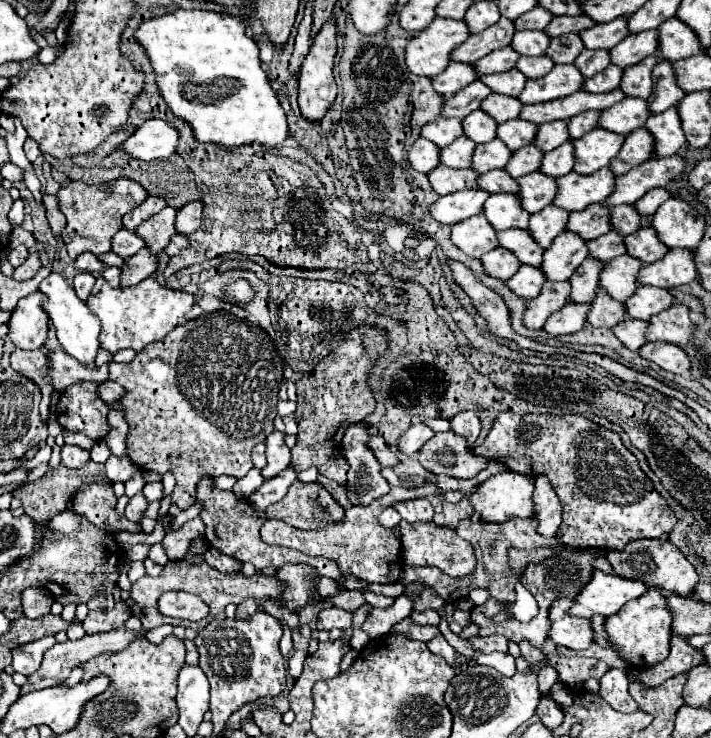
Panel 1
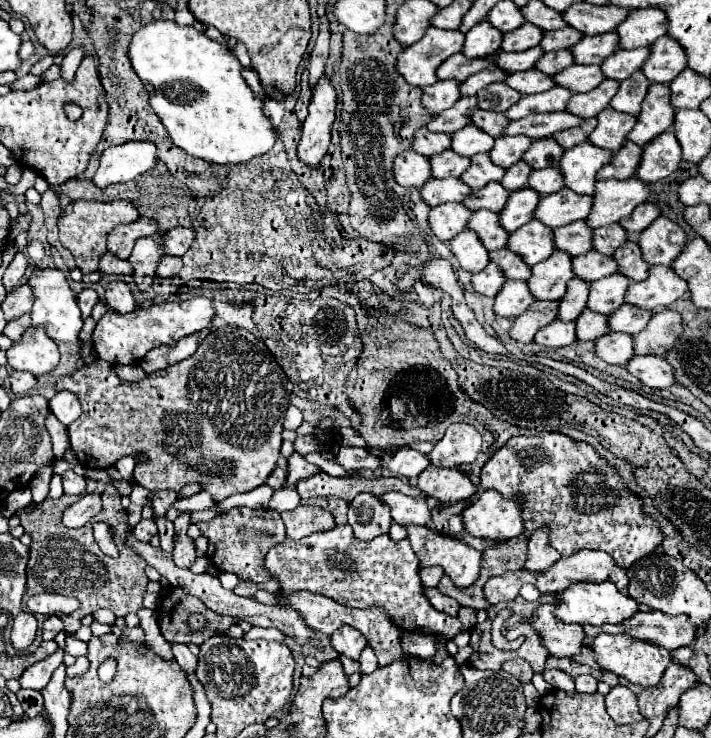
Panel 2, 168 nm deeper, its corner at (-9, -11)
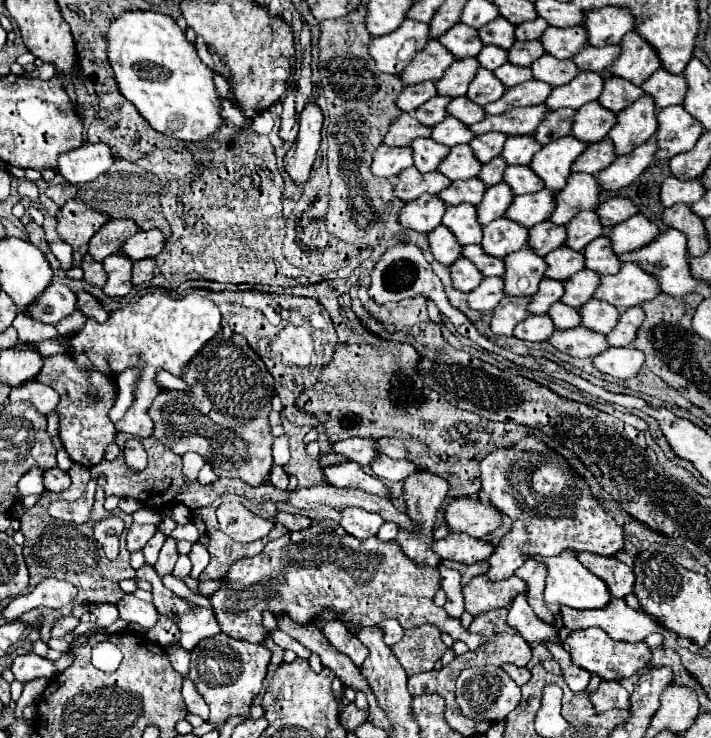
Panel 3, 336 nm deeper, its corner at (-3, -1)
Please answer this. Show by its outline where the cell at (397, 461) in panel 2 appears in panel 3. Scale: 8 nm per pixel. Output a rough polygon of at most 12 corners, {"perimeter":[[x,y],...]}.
{"perimeter":[[381,453],[371,461],[379,479],[403,481],[417,465]]}

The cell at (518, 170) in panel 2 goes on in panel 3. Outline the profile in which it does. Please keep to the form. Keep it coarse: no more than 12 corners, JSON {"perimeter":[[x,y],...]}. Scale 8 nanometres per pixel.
{"perimeter":[[499,155],[483,165],[479,177],[485,185],[503,181],[507,161]]}

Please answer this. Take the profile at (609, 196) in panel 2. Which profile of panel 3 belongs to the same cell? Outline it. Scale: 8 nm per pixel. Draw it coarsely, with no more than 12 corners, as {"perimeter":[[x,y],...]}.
{"perimeter":[[573,173],[557,193],[551,217],[567,225],[579,211],[595,211],[603,187],[595,175]]}

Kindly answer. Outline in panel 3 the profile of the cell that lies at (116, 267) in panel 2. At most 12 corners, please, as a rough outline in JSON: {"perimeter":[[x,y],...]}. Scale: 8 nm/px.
{"perimeter":[[89,253],[83,257],[81,267],[85,281],[105,285],[107,271]]}

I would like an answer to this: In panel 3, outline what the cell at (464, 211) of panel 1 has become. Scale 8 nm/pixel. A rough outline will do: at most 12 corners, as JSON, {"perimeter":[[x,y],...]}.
{"perimeter":[[433,195],[409,201],[399,221],[429,233],[447,211]]}

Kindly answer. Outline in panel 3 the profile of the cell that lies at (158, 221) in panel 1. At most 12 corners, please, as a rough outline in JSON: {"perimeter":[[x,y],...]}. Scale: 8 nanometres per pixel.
{"perimeter":[[115,253],[103,261],[107,295],[133,289],[133,261]]}

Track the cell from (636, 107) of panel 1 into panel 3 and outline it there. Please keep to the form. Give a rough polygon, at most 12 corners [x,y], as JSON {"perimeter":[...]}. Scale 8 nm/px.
{"perimeter":[[591,101],[577,111],[571,133],[587,143],[607,137],[617,113]]}

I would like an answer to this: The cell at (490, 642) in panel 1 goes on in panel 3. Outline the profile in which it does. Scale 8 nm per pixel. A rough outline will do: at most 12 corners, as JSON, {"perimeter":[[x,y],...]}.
{"perimeter":[[505,663],[503,669],[517,685],[525,685],[531,677],[527,667]]}

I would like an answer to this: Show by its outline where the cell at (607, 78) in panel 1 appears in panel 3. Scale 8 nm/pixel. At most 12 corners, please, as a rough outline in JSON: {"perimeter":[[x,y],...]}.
{"perimeter":[[581,71],[571,83],[553,87],[551,109],[579,109],[599,99],[605,79]]}

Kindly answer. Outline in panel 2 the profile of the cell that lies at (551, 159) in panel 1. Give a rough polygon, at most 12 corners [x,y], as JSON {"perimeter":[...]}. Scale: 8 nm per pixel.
{"perimeter":[[535,169],[527,187],[539,195],[563,189],[559,169]]}

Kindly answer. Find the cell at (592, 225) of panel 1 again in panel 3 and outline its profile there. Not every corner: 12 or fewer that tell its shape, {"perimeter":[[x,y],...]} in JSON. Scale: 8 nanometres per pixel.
{"perimeter":[[551,221],[529,229],[529,247],[543,257],[567,241],[567,229]]}

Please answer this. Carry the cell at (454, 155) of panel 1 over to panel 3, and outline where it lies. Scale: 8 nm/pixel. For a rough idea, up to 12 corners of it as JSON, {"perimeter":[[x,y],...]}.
{"perimeter":[[415,139],[413,159],[421,173],[435,171],[449,147],[433,139]]}

